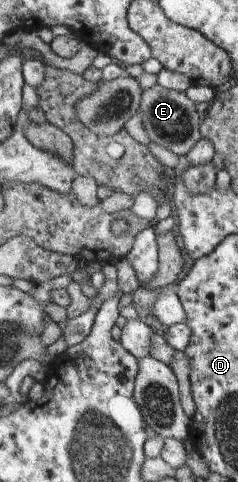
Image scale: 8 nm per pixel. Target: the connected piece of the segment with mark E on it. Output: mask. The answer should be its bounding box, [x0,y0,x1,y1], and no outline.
[139,83,203,156]

